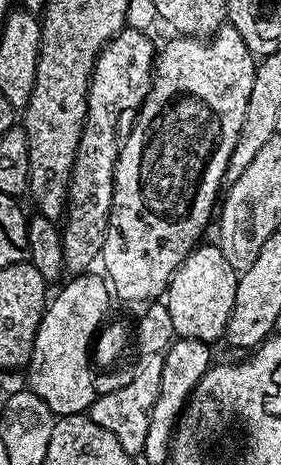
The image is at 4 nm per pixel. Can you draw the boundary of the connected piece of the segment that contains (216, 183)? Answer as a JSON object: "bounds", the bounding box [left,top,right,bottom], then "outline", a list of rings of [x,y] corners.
{"bounds":[101,24,257,303],"outline":[[[224,24],[204,40],[202,38],[189,38],[186,36],[172,37],[172,42],[167,42],[158,51],[153,63],[153,81],[151,90],[147,93],[147,99],[139,107],[134,115],[135,123],[131,126],[131,131],[126,131],[119,148],[119,159],[115,165],[115,191],[113,192],[113,204],[111,205],[111,215],[109,216],[109,228],[105,232],[105,244],[101,255],[102,273],[113,291],[114,297],[123,302],[143,302],[150,303],[160,296],[166,295],[167,286],[171,283],[171,278],[175,275],[175,270],[186,260],[191,251],[200,245],[203,233],[207,230],[207,225],[212,225],[211,213],[216,213],[217,203],[221,198],[221,191],[225,186],[227,176],[227,165],[229,156],[233,156],[233,144],[237,144],[237,136],[241,132],[241,124],[245,120],[245,104],[249,104],[249,92],[253,92],[253,80],[255,79],[255,68],[257,65],[256,55],[241,40],[237,33],[237,28],[229,24]]]}

